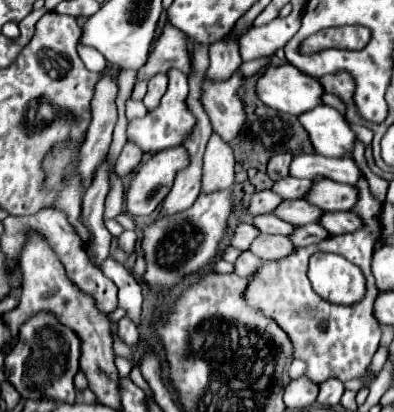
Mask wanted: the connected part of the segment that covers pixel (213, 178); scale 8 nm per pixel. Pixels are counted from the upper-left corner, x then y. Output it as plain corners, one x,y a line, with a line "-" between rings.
212,135
206,153
204,153
204,175
202,175
202,191
226,189
234,183
234,151
228,143
222,141
220,135

